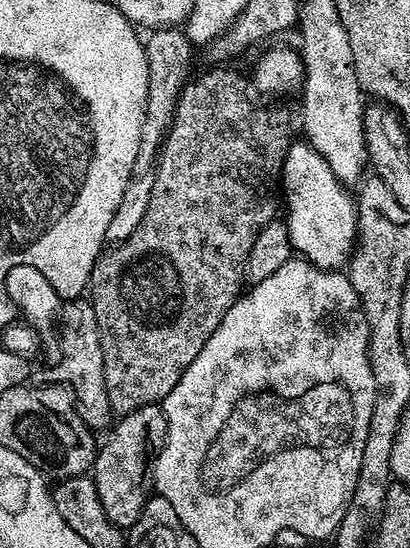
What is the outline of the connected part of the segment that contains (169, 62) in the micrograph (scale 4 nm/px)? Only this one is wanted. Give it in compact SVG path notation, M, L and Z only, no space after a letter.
M158 29L149 35L151 36L144 43L147 61L146 117L143 118L137 159L137 162L143 166L144 164L151 166L159 156L160 148L163 146L176 112L176 100L179 99L182 88L186 84L184 73L192 50L192 44L181 30Z

